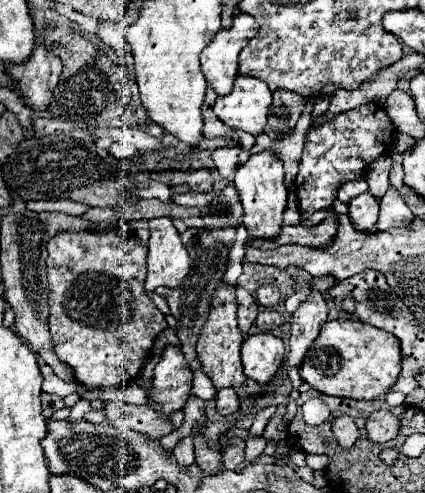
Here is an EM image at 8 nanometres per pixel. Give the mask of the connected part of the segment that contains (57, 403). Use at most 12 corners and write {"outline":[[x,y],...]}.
{"outline":[[41,394],[42,414],[50,419],[65,406],[55,394]]}

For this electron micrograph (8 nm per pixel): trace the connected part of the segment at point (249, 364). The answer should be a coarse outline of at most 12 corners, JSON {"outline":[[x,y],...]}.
{"outline":[[247,336],[241,362],[247,378],[267,384],[283,364],[283,340]]}

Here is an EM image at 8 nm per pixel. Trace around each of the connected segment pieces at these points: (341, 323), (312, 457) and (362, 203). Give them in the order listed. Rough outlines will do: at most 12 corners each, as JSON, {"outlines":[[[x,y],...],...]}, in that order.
{"outlines":[[[329,320],[301,380],[327,396],[375,400],[399,378],[389,332]],[[305,454],[311,470],[323,470],[329,464],[327,456]],[[369,192],[349,202],[349,220],[359,232],[377,224],[379,200]]]}

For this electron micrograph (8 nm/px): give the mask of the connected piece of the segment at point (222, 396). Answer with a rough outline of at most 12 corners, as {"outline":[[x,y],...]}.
{"outline":[[233,388],[217,392],[217,412],[231,416],[239,410]]}

